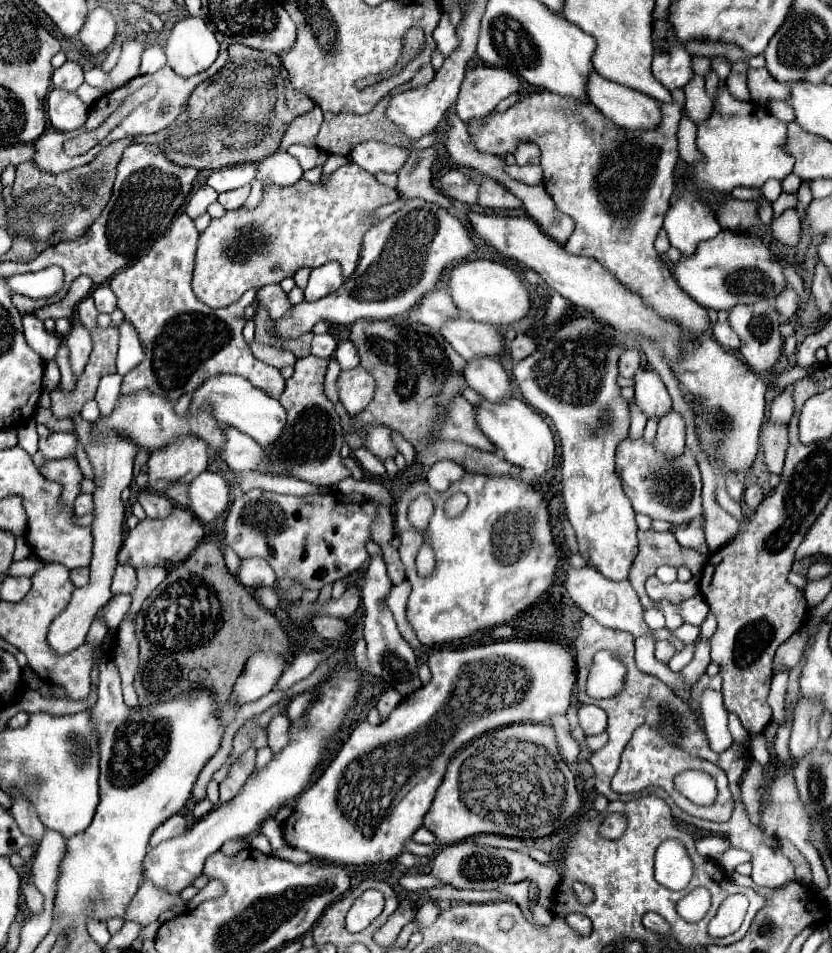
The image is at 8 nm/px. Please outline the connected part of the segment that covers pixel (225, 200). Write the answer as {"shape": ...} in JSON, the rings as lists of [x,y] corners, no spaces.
{"shape":[[[244,186],[244,188],[238,188],[238,190],[232,190],[232,192],[224,192],[218,196],[218,202],[226,208],[226,210],[236,210],[240,208],[246,198],[250,194],[250,186]]]}

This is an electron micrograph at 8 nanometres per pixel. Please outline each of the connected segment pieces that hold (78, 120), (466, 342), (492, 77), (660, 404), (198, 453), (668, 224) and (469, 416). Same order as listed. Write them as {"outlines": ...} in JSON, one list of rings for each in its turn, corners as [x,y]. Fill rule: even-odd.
{"outlines":[[[[54,88],[48,94],[48,118],[56,130],[78,130],[88,118],[88,106],[74,92]]],[[[458,316],[454,320],[448,320],[440,334],[444,340],[450,342],[450,346],[464,358],[470,360],[474,356],[494,356],[498,358],[504,352],[504,342],[500,332],[490,324],[478,324],[470,318]]],[[[468,66],[456,100],[456,114],[464,122],[476,116],[488,116],[500,104],[500,100],[518,90],[520,80],[504,68]]],[[[638,370],[634,374],[634,402],[646,416],[664,416],[672,408],[672,400],[660,376],[654,370]]],[[[182,436],[170,446],[150,454],[148,460],[148,484],[162,490],[170,482],[192,480],[208,466],[208,444],[196,436]],[[158,484],[158,486],[154,486]]],[[[682,190],[676,192],[676,200],[672,200],[666,212],[664,230],[668,232],[670,244],[684,256],[690,256],[696,250],[696,244],[714,238],[720,232],[720,226],[710,206],[698,194]]],[[[456,396],[454,400],[450,400],[450,412],[446,412],[446,416],[442,416],[442,418],[448,420],[448,416],[450,416],[450,428],[456,428],[456,430],[460,432],[460,442],[466,442],[466,444],[470,444],[470,446],[474,446],[474,448],[478,448],[478,450],[484,450],[484,452],[498,452],[498,450],[488,442],[488,438],[478,430],[476,420],[474,420],[474,406],[472,406],[470,402],[466,402],[462,396]]]]}

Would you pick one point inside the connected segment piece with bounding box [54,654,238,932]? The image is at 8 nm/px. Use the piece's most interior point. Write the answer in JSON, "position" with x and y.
{"position":[150,757]}

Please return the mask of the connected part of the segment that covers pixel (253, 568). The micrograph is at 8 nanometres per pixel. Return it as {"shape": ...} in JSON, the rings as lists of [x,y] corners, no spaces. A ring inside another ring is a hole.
{"shape":[[[250,558],[250,560],[242,560],[238,580],[246,588],[256,590],[260,586],[272,586],[274,580],[276,580],[276,576],[274,576],[274,570],[270,568],[270,564],[266,564],[266,560],[262,560],[262,558]]]}

